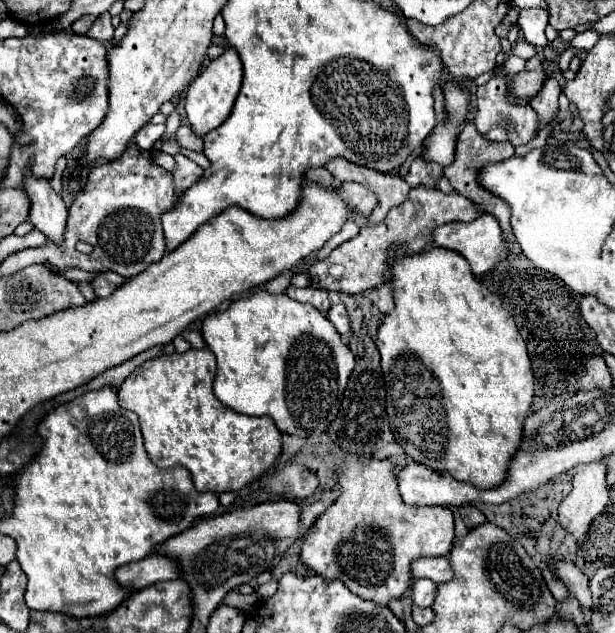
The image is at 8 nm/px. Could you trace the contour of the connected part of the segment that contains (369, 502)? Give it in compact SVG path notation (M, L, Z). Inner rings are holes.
M348 455L340 465L338 485L342 493L316 519L304 537L300 561L326 581L342 581L354 595L370 599L380 607L388 607L392 599L400 599L412 585L410 563L420 557L444 557L452 549L454 515L448 507L406 507L394 483L394 465L390 461L364 461L360 455Z

